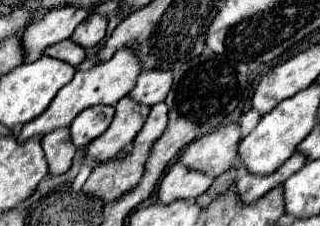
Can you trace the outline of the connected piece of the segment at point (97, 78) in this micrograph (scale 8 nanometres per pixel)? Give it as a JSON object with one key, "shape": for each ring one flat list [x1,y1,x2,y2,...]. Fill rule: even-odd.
{"shape":[[120,48,120,52,116,52,110,60,92,66,90,70,82,72,78,70,72,78,72,82,68,82,58,94,56,98,50,102,50,106,32,122,24,124,20,134,18,134,18,142,28,140,30,136,44,136,48,132,52,132,54,128,62,128,62,126,70,126,72,120,86,108,96,106,96,104,116,104,122,96,126,96,128,92,132,92,132,88,136,86,136,78,142,72,140,68,140,60,136,60,136,56,132,56,132,48]]}

